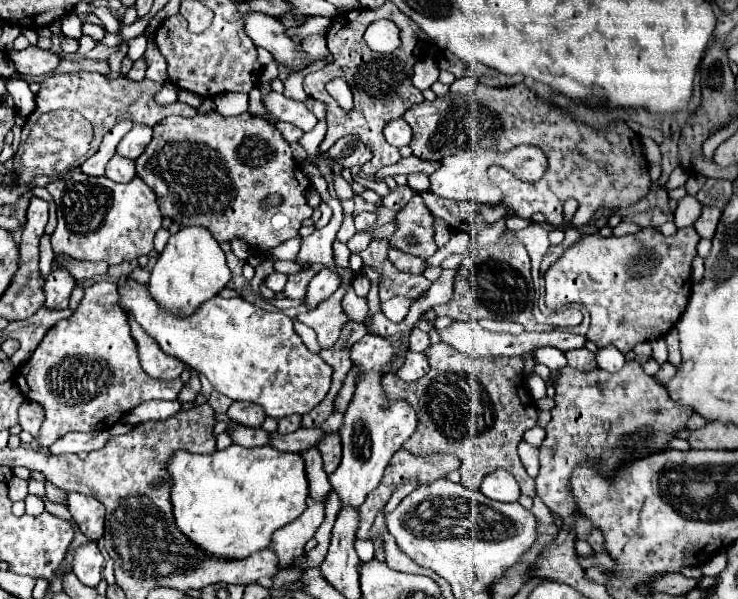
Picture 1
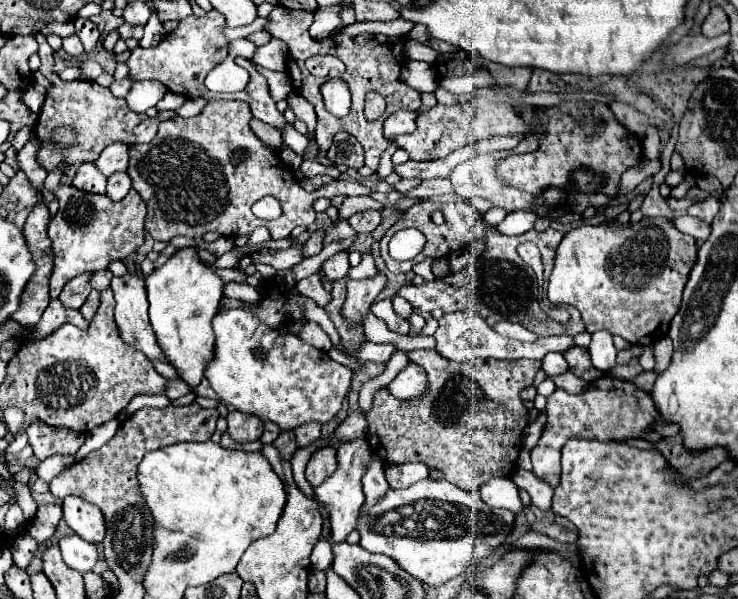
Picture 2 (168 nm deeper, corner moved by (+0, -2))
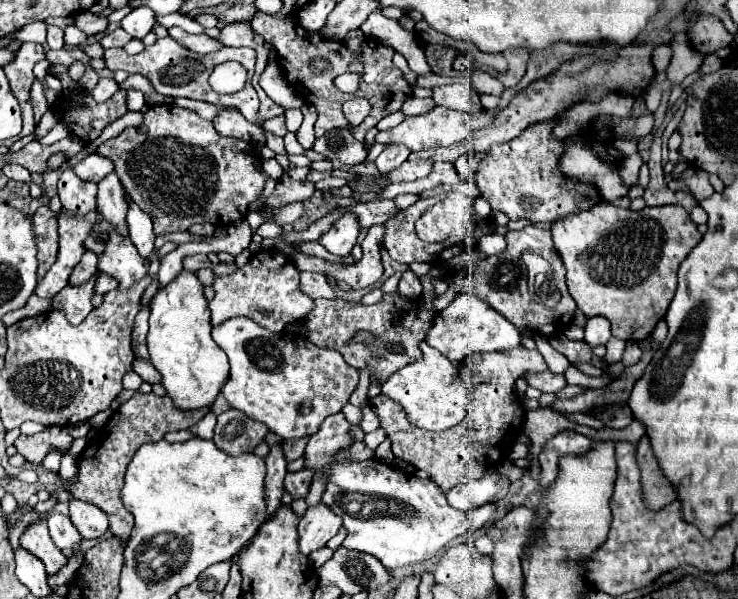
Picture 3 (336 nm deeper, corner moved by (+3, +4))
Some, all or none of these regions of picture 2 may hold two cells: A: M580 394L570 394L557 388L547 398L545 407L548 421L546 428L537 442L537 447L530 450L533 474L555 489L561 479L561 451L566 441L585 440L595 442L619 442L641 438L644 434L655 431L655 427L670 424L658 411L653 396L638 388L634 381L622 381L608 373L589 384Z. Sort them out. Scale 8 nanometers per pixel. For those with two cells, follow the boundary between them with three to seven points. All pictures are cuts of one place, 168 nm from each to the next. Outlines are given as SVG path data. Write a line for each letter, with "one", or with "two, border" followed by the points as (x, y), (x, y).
A: one

